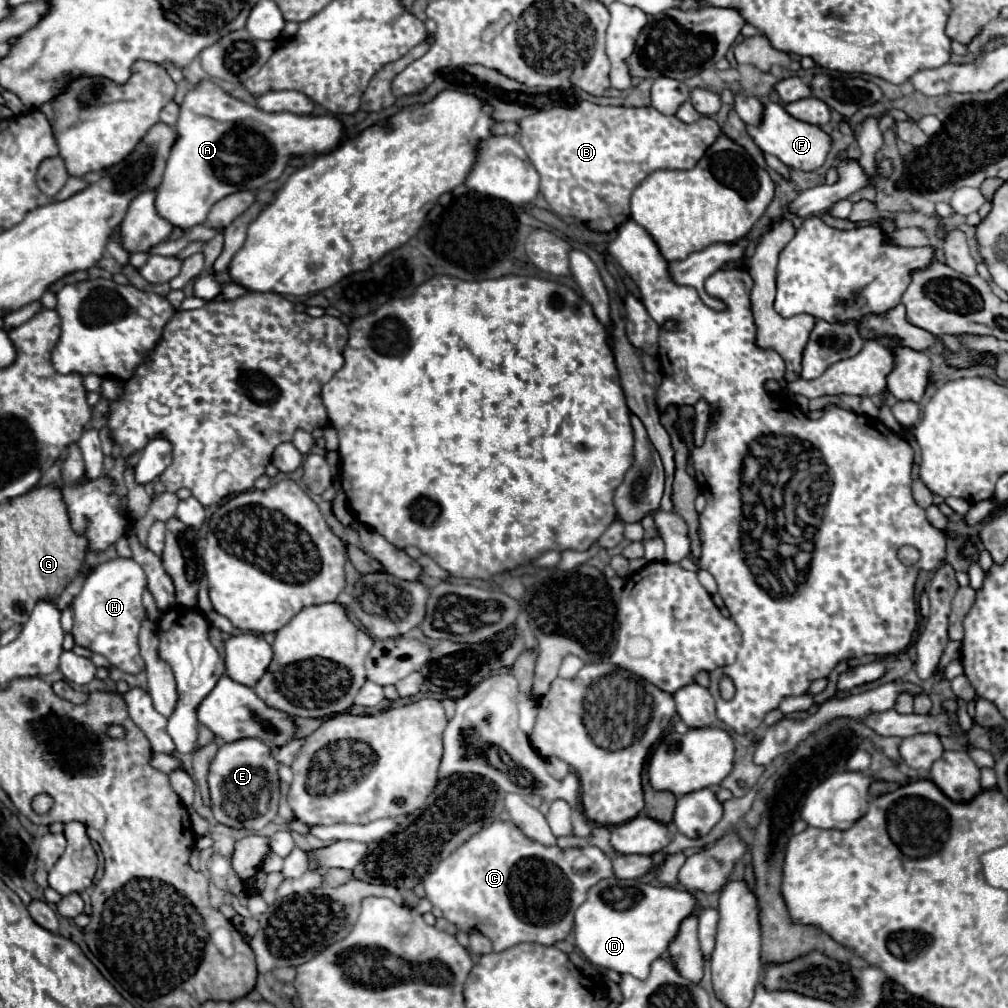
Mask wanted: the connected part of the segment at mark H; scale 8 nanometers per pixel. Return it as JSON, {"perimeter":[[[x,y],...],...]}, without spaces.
{"perimeter":[[[111,559],[95,567],[95,571],[85,579],[81,593],[73,599],[73,639],[77,645],[91,649],[109,659],[109,663],[129,675],[143,671],[145,663],[139,653],[139,627],[145,619],[145,609],[141,595],[145,591],[147,579],[133,559]]]}

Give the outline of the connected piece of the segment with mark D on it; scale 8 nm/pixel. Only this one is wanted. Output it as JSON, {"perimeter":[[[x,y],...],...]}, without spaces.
{"perimeter":[[[601,879],[589,889],[587,901],[575,913],[575,945],[593,965],[647,979],[651,963],[667,951],[679,923],[693,911],[695,899],[687,891],[639,883],[637,879]]]}

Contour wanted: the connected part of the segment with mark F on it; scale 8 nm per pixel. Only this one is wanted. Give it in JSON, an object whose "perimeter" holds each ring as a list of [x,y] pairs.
{"perimeter":[[[767,103],[763,107],[763,117],[759,125],[747,125],[749,137],[759,145],[761,151],[775,155],[781,159],[787,167],[791,169],[801,169],[801,171],[815,171],[825,163],[825,157],[831,147],[829,135],[825,135],[819,127],[809,125],[805,121],[799,121],[791,117],[783,105],[779,103]]]}

